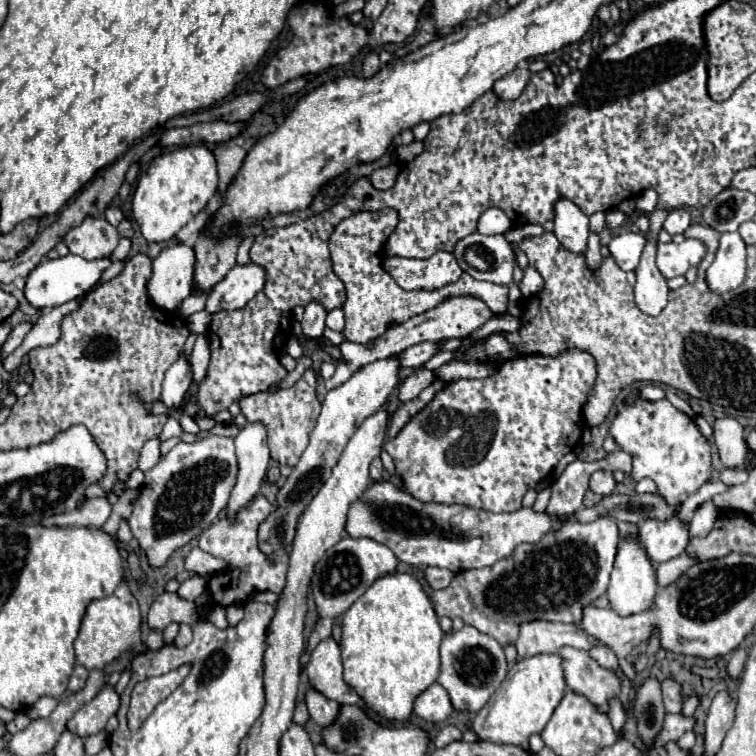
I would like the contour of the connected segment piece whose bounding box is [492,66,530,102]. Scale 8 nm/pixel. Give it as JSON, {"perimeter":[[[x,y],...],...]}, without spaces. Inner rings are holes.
{"perimeter":[[[520,66],[520,68],[512,70],[510,74],[506,74],[504,78],[500,78],[500,80],[494,84],[492,90],[498,94],[500,100],[512,102],[512,100],[516,100],[516,98],[522,94],[522,90],[524,90],[528,78],[530,78],[530,70],[524,68],[524,66]]]}

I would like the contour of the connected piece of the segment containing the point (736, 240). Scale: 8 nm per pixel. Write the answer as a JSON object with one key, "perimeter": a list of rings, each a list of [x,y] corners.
{"perimeter":[[[724,232],[716,252],[716,260],[706,270],[710,288],[718,294],[738,288],[746,272],[746,244],[738,232]]]}

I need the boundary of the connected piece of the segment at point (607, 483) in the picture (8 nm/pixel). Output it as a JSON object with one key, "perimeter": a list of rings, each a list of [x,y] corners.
{"perimeter":[[[598,470],[594,472],[590,477],[590,490],[600,494],[600,496],[608,496],[612,494],[616,488],[616,482],[614,482],[614,476],[612,472],[606,472],[606,470]]]}

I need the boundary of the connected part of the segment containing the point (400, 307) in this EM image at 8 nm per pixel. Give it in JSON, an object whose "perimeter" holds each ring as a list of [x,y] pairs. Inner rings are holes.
{"perimeter":[[[384,208],[378,212],[358,212],[346,220],[342,220],[332,236],[330,236],[330,254],[332,254],[332,264],[336,276],[344,282],[346,288],[346,302],[342,306],[346,314],[346,328],[344,336],[346,340],[354,344],[368,344],[382,336],[388,330],[390,322],[402,324],[408,318],[422,314],[434,306],[438,306],[442,300],[458,294],[472,294],[482,298],[488,308],[496,314],[502,316],[506,314],[508,308],[508,286],[496,286],[494,282],[478,282],[470,274],[462,274],[458,282],[448,284],[440,290],[418,290],[418,292],[408,292],[402,290],[392,276],[382,268],[382,246],[388,240],[388,236],[394,232],[398,224],[398,214],[392,208]]]}

